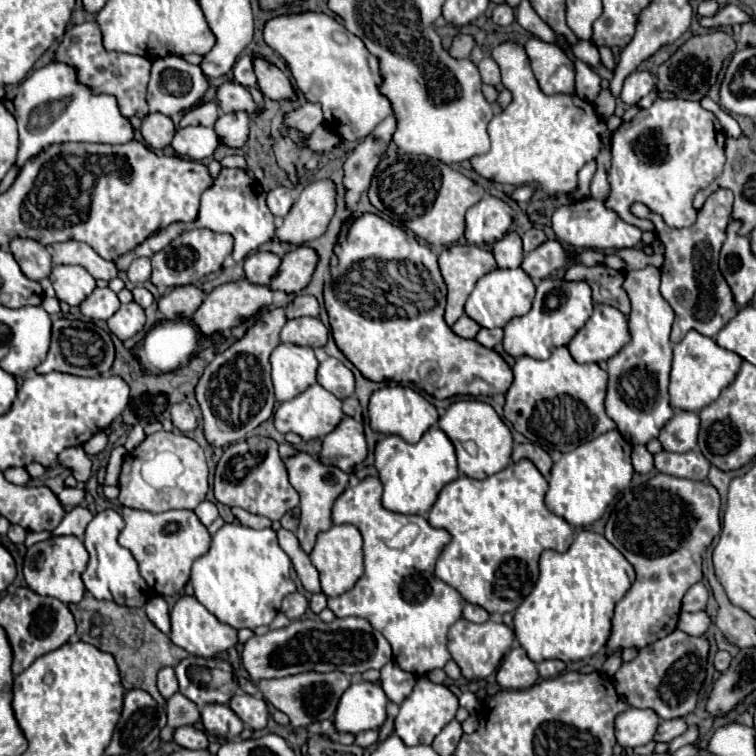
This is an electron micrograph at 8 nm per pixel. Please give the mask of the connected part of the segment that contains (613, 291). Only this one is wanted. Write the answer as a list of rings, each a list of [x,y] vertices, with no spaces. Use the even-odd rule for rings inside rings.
[[[574,264],[570,266],[564,278],[588,282],[592,286],[594,302],[614,306],[626,316],[630,314],[630,300],[626,290],[622,288],[622,282],[626,278],[624,270],[614,270],[614,268],[608,268],[606,264],[596,264],[596,266]]]

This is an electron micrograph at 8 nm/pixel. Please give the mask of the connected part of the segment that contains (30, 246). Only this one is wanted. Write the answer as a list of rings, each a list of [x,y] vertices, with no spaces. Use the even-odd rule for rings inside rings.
[[[14,238],[10,242],[10,252],[16,258],[24,276],[28,276],[30,280],[48,278],[52,270],[52,258],[46,246],[30,238]]]

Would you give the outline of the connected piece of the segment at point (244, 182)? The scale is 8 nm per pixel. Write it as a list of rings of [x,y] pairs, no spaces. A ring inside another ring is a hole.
[[[224,168],[218,180],[214,182],[214,186],[202,194],[202,206],[196,222],[192,222],[192,226],[180,226],[180,232],[194,226],[204,226],[214,232],[232,234],[234,236],[232,258],[236,262],[244,260],[250,252],[258,250],[260,244],[268,242],[274,236],[274,216],[268,210],[264,198],[266,198],[266,192],[258,184],[258,180],[248,176],[244,170]]]

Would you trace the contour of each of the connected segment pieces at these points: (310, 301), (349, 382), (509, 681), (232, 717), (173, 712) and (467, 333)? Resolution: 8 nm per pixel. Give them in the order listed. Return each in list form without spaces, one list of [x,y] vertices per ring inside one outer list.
[[[298,294],[288,306],[286,306],[286,318],[302,318],[302,316],[312,316],[316,318],[320,312],[318,300],[308,294]]]
[[[328,358],[318,368],[318,384],[344,400],[354,394],[354,374],[336,358]]]
[[[516,646],[512,648],[498,670],[498,684],[502,688],[512,688],[512,690],[522,690],[532,686],[538,680],[538,668],[536,664],[528,658],[526,650]]]
[[[208,704],[202,708],[202,724],[208,734],[220,740],[232,740],[243,731],[243,722],[238,718],[230,706],[224,704]]]
[[[176,692],[172,698],[168,698],[166,702],[166,714],[168,714],[168,724],[162,730],[162,738],[164,740],[172,740],[174,732],[180,726],[188,726],[188,724],[196,724],[200,720],[200,712],[198,706],[188,700],[186,696],[182,696],[180,692]]]
[[[462,316],[462,318],[452,326],[452,330],[454,330],[458,336],[462,336],[462,338],[474,338],[474,336],[478,334],[480,326],[478,326],[478,322],[474,322],[472,318]]]

